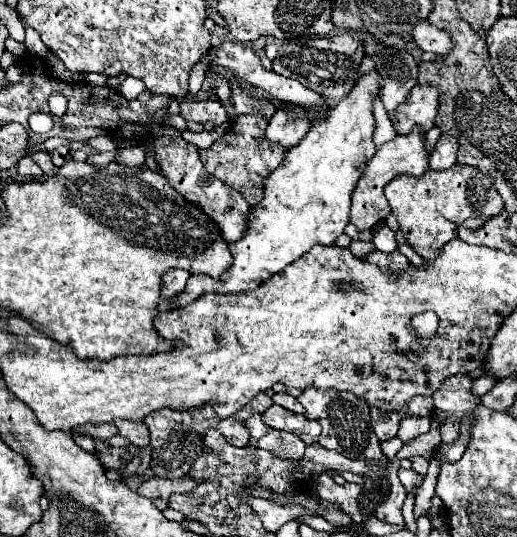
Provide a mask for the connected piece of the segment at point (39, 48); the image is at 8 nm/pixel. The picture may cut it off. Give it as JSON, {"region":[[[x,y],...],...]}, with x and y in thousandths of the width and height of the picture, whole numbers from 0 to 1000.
{"region":[[[39,32],[39,39],[43,39],[43,47],[46,47],[46,54],[50,54],[50,76],[46,76],[46,84],[50,84],[50,91],[58,95],[58,99],[66,99],[66,102],[74,102],[74,106],[89,106],[89,99],[93,99],[93,91],[89,91],[89,84],[81,80],[81,73],[77,73],[77,65],[74,61],[66,61],[66,54],[58,50],[58,47],[50,47],[50,39]]]}

